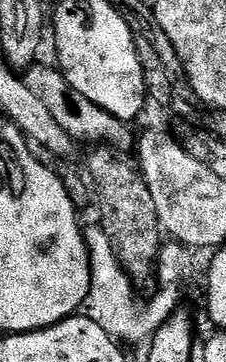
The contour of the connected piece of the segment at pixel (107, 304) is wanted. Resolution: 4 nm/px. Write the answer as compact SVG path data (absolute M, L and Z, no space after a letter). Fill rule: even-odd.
M99 225L86 226L83 231L85 245L89 248L89 268L91 269L91 285L83 304L85 318L95 321L103 333L112 339L125 343L141 343L152 340L154 333L175 314L178 314L181 303L181 282L189 271L189 255L182 244L169 241L162 246L161 257L157 261L156 282L161 288L150 297L149 303L137 300L135 284L121 268L121 262L111 249L111 241L107 241L107 233Z

